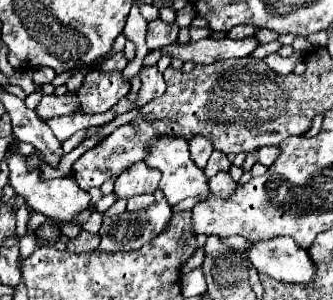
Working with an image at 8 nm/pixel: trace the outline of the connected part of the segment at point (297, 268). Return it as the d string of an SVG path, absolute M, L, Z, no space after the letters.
M289 237L251 241L247 255L259 273L267 273L277 281L309 283L315 277L315 263Z

